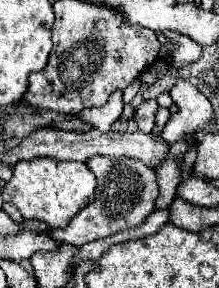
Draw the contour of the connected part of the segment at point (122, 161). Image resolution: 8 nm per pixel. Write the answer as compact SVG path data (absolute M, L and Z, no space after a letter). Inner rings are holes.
M92 157L86 161L90 163L90 171L96 175L96 197L94 201L84 207L74 221L66 229L48 229L44 235L52 237L54 241L66 241L70 245L82 247L84 243L106 239L114 233L134 229L146 221L146 217L156 209L158 199L158 183L156 183L156 171L148 167L142 161L130 159L130 157Z

